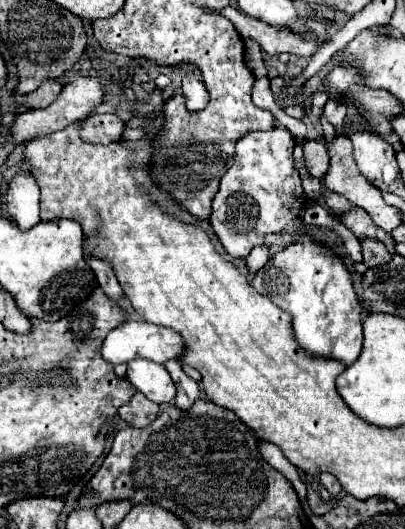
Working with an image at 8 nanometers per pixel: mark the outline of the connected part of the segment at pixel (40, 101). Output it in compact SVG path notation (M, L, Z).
M44 79L44 83L40 83L40 87L28 95L24 95L24 103L28 107L34 107L34 109L40 109L40 107L46 107L50 105L58 95L60 95L62 87L58 81L52 81L52 79Z

